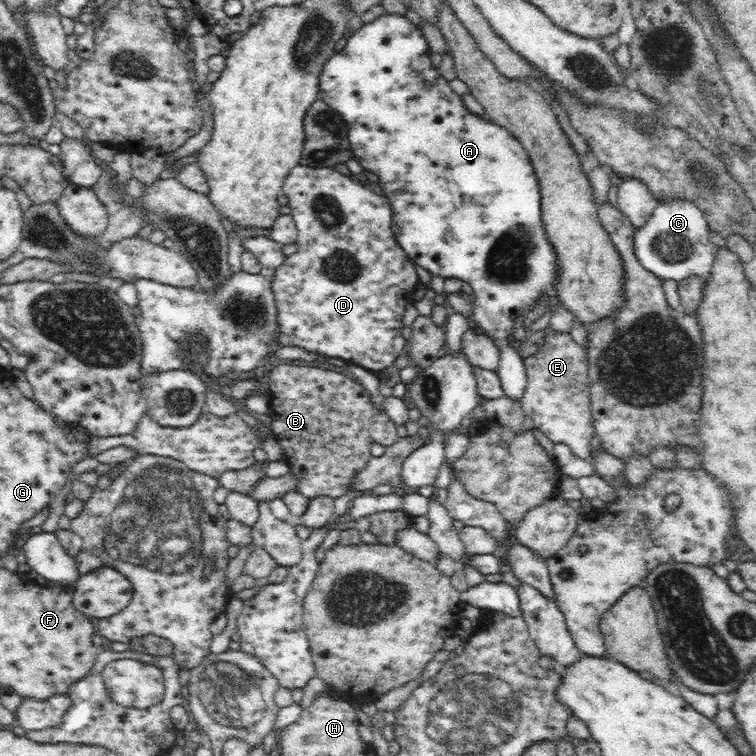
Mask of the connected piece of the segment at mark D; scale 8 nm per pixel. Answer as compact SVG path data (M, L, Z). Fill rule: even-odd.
M296 166L286 178L282 187L283 201L290 206L293 222L297 226L297 244L298 249L291 255L284 256L284 262L279 267L274 268L274 274L270 284L272 286L272 295L274 295L275 304L277 306L277 316L279 316L278 324L280 330L287 340L294 347L303 348L306 351L317 353L326 356L336 356L344 358L348 363L360 365L370 371L390 372L391 364L394 361L402 348L404 348L404 339L407 336L402 336L402 316L404 310L410 302L410 294L414 292L416 284L418 284L418 275L412 263L408 260L408 255L405 254L404 249L400 248L397 240L394 238L392 232L392 207L383 194L378 196L376 188L371 184L362 184L354 182L352 178L340 174L333 168L310 168L308 166Z

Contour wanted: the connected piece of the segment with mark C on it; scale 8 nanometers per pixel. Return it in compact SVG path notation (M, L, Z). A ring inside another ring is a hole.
M672 198L658 199L648 222L642 226L632 226L632 229L636 259L658 278L676 281L693 275L702 281L710 278L715 246L710 244L707 221L695 202Z

